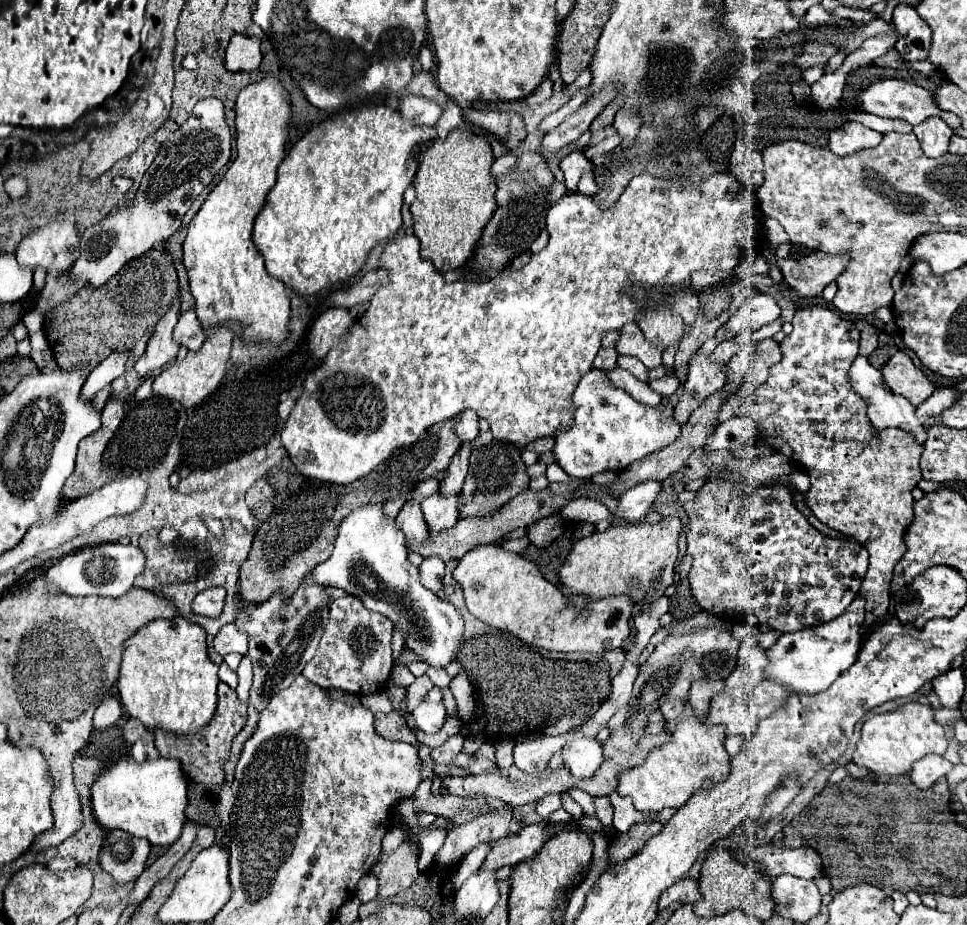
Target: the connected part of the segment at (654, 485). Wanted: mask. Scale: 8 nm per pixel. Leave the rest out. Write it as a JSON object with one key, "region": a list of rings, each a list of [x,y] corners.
{"region":[[[641,482],[639,486],[631,486],[625,494],[619,496],[619,508],[615,516],[625,522],[641,520],[655,502],[659,492],[661,482]]]}

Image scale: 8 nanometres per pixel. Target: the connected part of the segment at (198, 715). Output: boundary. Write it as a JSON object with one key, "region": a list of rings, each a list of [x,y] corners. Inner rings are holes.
{"region":[[[181,616],[171,620],[151,620],[145,628],[139,628],[127,642],[121,658],[121,670],[117,678],[117,688],[125,712],[145,724],[149,730],[157,726],[175,734],[195,734],[205,728],[217,706],[217,666],[207,656],[205,630],[199,624],[187,622]]]}

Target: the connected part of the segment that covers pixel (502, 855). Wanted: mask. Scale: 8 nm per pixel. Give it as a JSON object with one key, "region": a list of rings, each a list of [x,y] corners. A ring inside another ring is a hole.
{"region":[[[545,822],[523,826],[521,832],[505,836],[497,842],[493,842],[493,848],[483,860],[483,870],[495,870],[501,866],[515,866],[523,860],[533,858],[539,848],[547,842],[551,832],[547,830]]]}

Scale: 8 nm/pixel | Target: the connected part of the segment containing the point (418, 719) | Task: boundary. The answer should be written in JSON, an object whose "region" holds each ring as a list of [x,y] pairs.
{"region":[[[421,702],[413,712],[411,712],[415,724],[419,730],[423,730],[425,734],[437,734],[447,718],[445,706],[439,704],[431,704],[431,702]]]}

